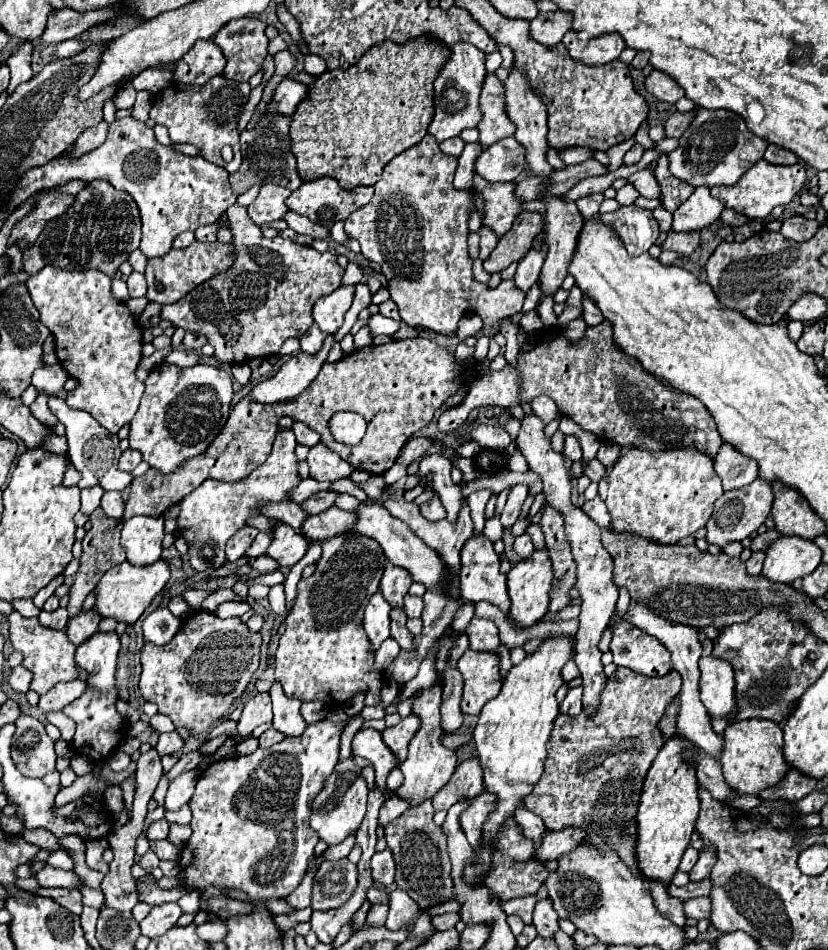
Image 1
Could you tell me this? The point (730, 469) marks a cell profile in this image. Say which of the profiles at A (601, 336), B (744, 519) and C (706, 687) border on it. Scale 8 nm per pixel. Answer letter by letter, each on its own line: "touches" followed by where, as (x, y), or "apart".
A: touches (718, 450)
B: touches (741, 487)
C: apart

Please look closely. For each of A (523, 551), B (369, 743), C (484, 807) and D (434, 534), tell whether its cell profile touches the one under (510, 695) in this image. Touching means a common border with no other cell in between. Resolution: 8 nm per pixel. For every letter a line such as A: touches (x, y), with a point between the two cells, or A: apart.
A: apart
B: apart
C: touches (487, 817)
D: apart

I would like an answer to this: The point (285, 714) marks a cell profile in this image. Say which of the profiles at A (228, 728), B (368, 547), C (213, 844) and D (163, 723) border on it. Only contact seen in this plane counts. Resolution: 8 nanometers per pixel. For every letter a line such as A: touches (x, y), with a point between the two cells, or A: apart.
A: apart
B: touches (284, 692)
C: touches (298, 735)
D: apart

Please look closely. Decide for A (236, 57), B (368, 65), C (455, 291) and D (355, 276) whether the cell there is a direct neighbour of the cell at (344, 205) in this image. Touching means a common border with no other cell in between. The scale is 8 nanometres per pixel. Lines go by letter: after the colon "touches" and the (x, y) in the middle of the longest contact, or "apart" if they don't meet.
A: apart
B: touches (338, 183)
C: touches (362, 206)
D: apart

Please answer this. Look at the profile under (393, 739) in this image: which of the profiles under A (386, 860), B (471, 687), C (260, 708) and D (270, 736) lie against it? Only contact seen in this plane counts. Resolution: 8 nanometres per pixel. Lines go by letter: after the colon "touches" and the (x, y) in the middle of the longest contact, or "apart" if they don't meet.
A: apart
B: apart
C: apart
D: apart

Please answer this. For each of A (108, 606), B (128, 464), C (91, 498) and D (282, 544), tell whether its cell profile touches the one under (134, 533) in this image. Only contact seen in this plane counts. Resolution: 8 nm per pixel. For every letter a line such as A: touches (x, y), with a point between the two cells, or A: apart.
A: touches (143, 565)
B: apart
C: apart
D: apart

